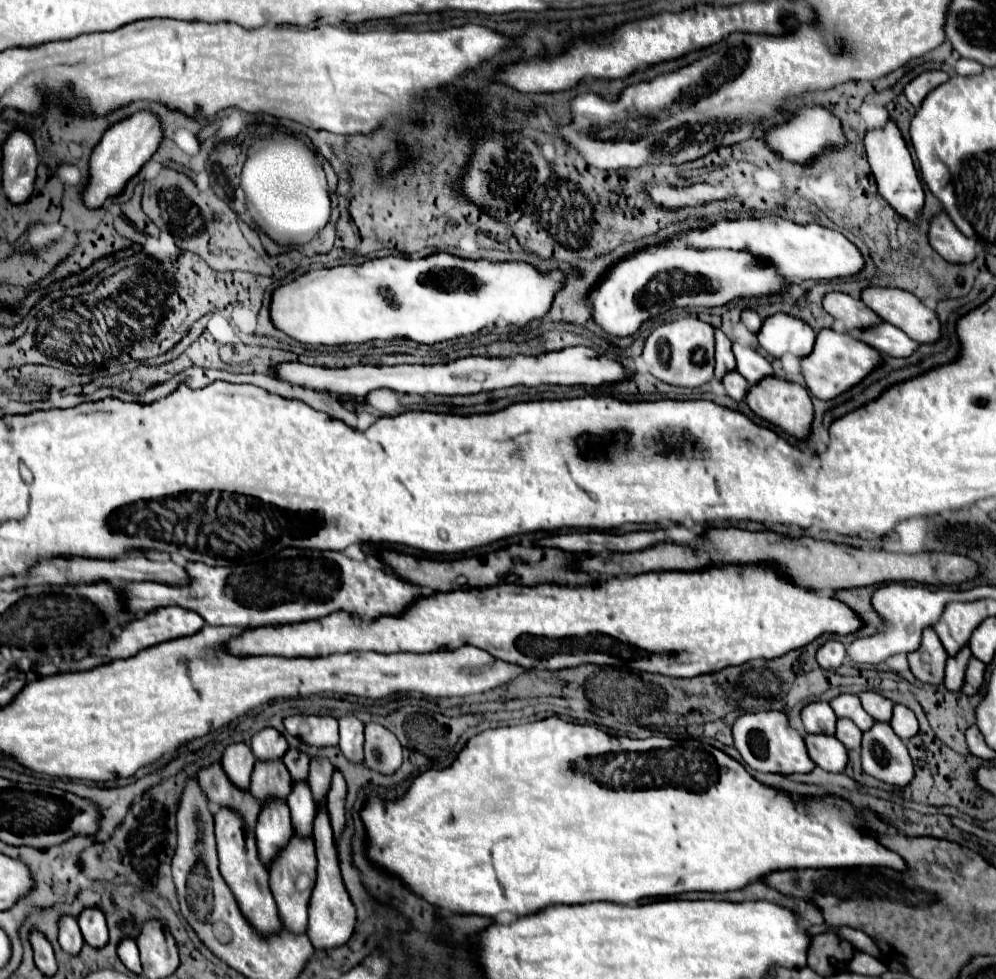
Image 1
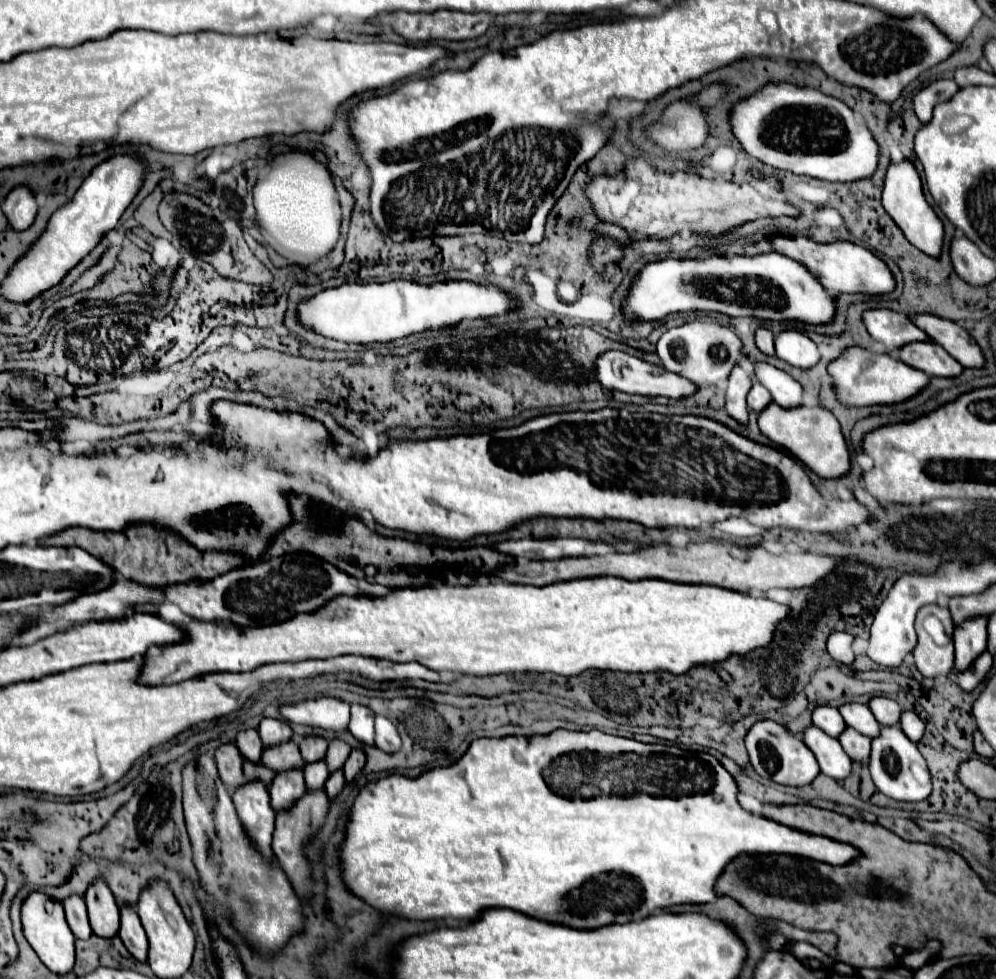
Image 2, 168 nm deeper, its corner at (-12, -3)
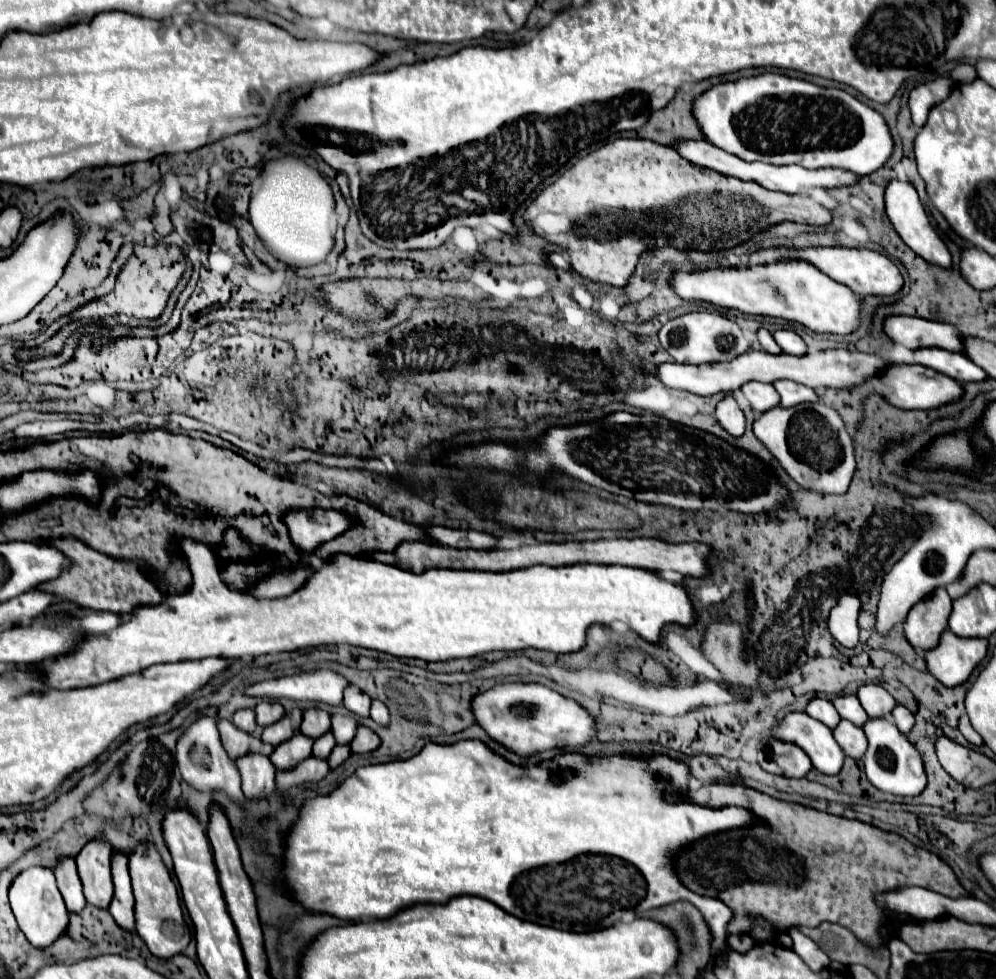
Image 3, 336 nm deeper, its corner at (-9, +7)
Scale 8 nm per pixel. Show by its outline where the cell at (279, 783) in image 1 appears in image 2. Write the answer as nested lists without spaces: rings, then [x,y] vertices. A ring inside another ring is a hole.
[[[292,738],[290,742],[268,746],[262,752],[262,764],[270,766],[274,772],[280,772],[280,770],[290,770],[290,768],[296,768],[296,766],[304,766],[304,760],[300,756],[298,742]]]

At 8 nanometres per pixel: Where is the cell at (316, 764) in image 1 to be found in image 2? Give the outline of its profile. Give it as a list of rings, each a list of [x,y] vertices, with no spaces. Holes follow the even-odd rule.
[[[332,740],[330,742],[330,746],[328,746],[328,752],[326,752],[326,762],[328,762],[328,768],[330,768],[330,772],[336,772],[336,770],[340,770],[342,766],[344,766],[344,762],[346,762],[346,758],[348,758],[348,754],[350,754],[350,746],[346,744],[346,742],[342,742],[342,740]]]

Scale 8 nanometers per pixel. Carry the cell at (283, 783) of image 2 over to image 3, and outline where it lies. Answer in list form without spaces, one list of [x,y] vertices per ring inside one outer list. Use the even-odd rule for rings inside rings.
[[[299,732],[291,740],[287,740],[285,744],[279,744],[269,758],[271,758],[271,762],[277,770],[285,772],[289,768],[295,768],[301,760],[309,758],[311,756],[311,746],[313,746],[313,740]]]

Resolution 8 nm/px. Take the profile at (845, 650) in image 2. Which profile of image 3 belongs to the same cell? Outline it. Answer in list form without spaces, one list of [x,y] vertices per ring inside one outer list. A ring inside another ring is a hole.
[[[845,594],[839,598],[839,604],[831,610],[829,616],[829,632],[841,646],[855,648],[859,640],[859,626],[857,626],[857,612],[859,612],[859,598]]]

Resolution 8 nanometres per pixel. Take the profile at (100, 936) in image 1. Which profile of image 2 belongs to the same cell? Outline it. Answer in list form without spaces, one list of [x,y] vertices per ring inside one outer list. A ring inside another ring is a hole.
[[[94,878],[84,894],[84,902],[88,906],[92,932],[102,938],[112,938],[120,926],[120,910],[106,880]]]

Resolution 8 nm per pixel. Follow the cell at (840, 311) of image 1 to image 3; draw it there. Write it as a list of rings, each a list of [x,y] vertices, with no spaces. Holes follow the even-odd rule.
[[[887,316],[883,320],[885,334],[911,350],[915,348],[943,348],[951,352],[963,352],[963,334],[953,324],[941,324],[921,320],[917,316]]]

